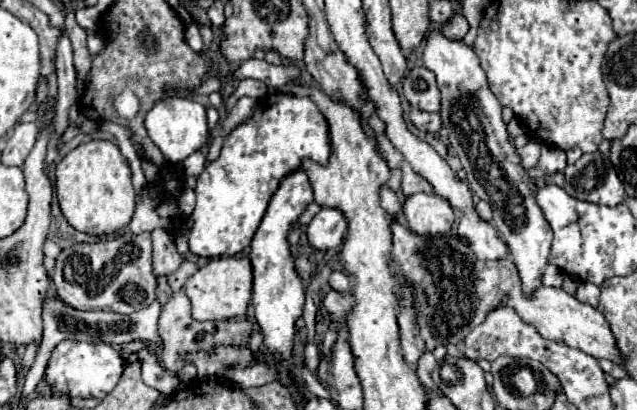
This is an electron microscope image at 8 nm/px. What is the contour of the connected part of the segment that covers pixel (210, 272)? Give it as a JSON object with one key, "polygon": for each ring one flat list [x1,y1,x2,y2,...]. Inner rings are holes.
{"polygon":[[213,257,185,283,185,293,193,305,193,317,197,321,217,321,243,317,253,291,253,267,247,257]]}

